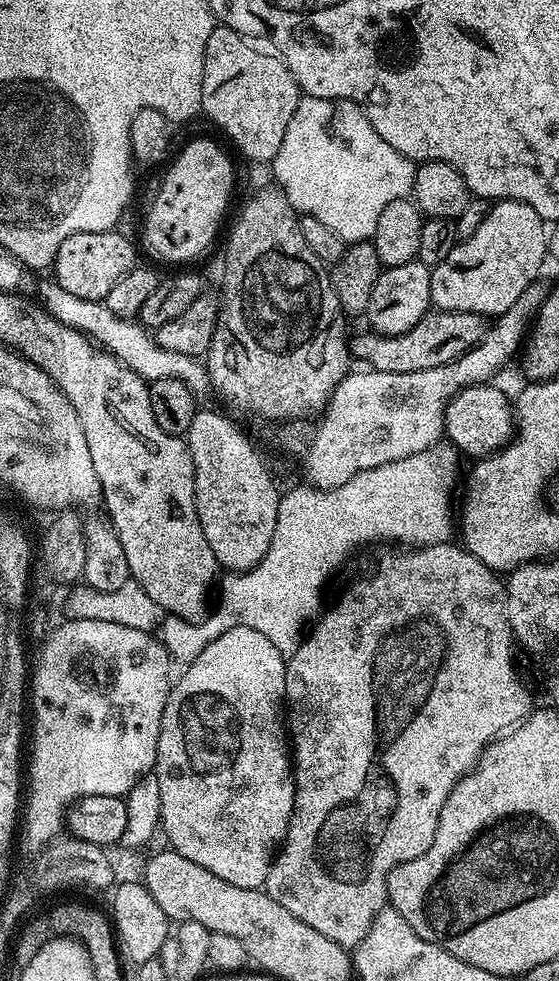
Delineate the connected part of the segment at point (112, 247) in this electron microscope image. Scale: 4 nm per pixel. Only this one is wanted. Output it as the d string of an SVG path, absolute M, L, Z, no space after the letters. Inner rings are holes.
M120 230L70 234L70 238L66 238L62 246L58 246L54 280L62 286L62 290L67 290L77 298L103 301L104 296L110 294L114 282L118 282L122 274L137 267L137 264L136 248L120 233Z

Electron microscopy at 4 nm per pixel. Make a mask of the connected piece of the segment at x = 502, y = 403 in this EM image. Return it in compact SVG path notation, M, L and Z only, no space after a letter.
M495 383L475 384L469 388L464 388L456 397L448 404L448 409L444 415L444 430L447 439L453 448L465 457L483 458L491 456L492 453L500 451L511 441L514 435L514 408L504 397L504 392L500 388L495 388Z

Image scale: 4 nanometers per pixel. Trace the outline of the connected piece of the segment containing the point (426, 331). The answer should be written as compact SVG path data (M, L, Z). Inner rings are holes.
M430 310L421 320L406 334L401 336L378 336L367 334L351 341L350 352L353 357L365 360L369 369L378 372L389 372L390 374L406 374L414 370L430 370L430 366L442 366L451 360L457 360L462 354L466 354L475 344L480 343L486 331L485 317L478 312L441 312Z

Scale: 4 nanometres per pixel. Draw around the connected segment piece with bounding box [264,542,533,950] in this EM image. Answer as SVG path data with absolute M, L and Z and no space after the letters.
M456 542L430 544L405 552L408 553L398 557L393 564L386 565L381 572L374 573L369 580L358 581L329 612L327 609L301 639L295 654L287 657L284 669L286 728L290 733L290 752L294 757L296 793L286 838L272 861L264 888L268 896L274 898L274 902L282 902L294 918L306 922L306 926L314 926L318 934L326 934L326 938L349 950L355 949L356 944L366 938L370 922L374 922L378 910L386 906L390 870L430 850L430 842L434 842L434 834L438 830L442 806L457 780L471 772L485 748L519 724L533 707L532 696L527 686L516 677L516 668L512 665L511 644L514 644L514 637L506 614L508 593L505 581Z

